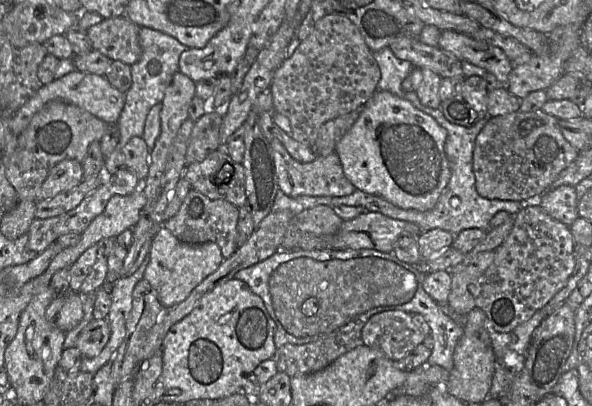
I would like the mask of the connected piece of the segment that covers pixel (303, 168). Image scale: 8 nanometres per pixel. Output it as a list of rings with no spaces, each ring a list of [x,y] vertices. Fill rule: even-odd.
[[[274,123],[274,138],[270,145],[273,150],[273,158],[276,169],[277,180],[280,189],[290,197],[298,196],[348,196],[355,191],[355,186],[346,178],[339,156],[333,152],[327,156],[319,156],[309,163],[301,163],[286,150],[276,134],[281,128]]]

